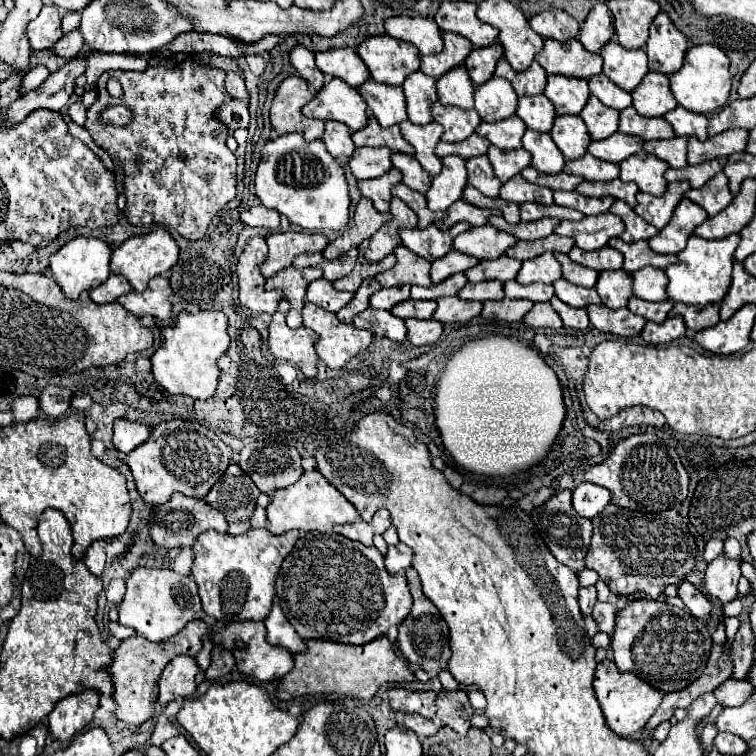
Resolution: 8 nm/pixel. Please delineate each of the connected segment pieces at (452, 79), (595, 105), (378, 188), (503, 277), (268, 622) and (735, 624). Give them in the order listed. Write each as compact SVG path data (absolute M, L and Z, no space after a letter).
M451 68L445 76L437 80L437 96L441 104L459 106L465 110L473 108L473 94L471 94L471 78L467 68Z
M589 96L585 108L581 110L581 118L585 120L593 140L605 140L613 132L617 132L619 112L613 108L607 108L595 96Z
M391 168L381 178L361 180L359 190L365 198L373 200L373 204L379 212L387 212L389 210L389 188L395 186L397 182L401 182L401 172L397 172L397 168Z
M499 256L497 260L485 260L473 266L469 272L465 272L469 282L483 282L483 280L499 280L499 282L509 282L517 276L521 268L519 260L513 260L509 256Z
M273 604L271 612L269 612L269 618L263 620L265 626L267 626L267 640L275 646L285 646L289 652L297 654L297 652L303 652L307 648L307 642L297 636L295 628L291 628L289 620L285 620L285 614L283 610Z
M725 617L724 625L726 630L726 635L728 642L725 645L726 652L729 652L731 641L734 639L734 636L740 626L740 620L737 617Z

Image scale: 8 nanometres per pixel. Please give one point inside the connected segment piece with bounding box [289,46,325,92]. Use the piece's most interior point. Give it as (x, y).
(303, 61)

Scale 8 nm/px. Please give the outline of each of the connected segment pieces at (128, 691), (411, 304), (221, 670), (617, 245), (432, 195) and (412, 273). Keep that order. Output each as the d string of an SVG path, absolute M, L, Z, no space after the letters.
M199 618L191 620L179 634L165 642L149 642L143 636L131 636L121 642L121 646L113 652L113 664L111 664L111 676L115 684L113 700L117 702L115 716L131 726L139 726L155 716L155 702L157 702L157 680L163 672L163 668L169 664L173 656L191 656L195 658L199 650L203 648L203 636L211 634L211 626Z
M403 300L401 304L395 304L391 308L391 314L397 318L431 318L431 314L435 312L437 302L435 300Z
M213 646L211 650L211 666L205 670L207 678L223 678L227 676L231 670L235 668L235 660L233 654L221 646Z
M613 238L609 240L609 246L619 250L625 256L623 262L623 270L625 272L635 272L643 266L655 266L655 268L667 268L669 264L677 262L677 256L669 256L669 254L655 254L649 244L645 240L637 240L637 242L623 242L621 238Z
M445 156L443 168L431 180L431 188L425 192L427 206L431 210L447 210L453 202L457 202L467 186L467 170L465 160L461 156Z
M397 246L393 250L397 262L391 270L381 272L375 276L375 280L381 286L401 286L401 284L419 284L419 286L431 286L429 280L429 262L421 256L415 256L405 246Z

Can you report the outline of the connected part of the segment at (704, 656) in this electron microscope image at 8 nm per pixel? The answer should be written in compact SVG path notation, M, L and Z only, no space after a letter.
M633 600L625 610L619 610L611 636L617 668L637 674L661 692L683 690L697 680L705 670L711 646L711 634L701 620L693 618L687 608L677 608L661 600Z

